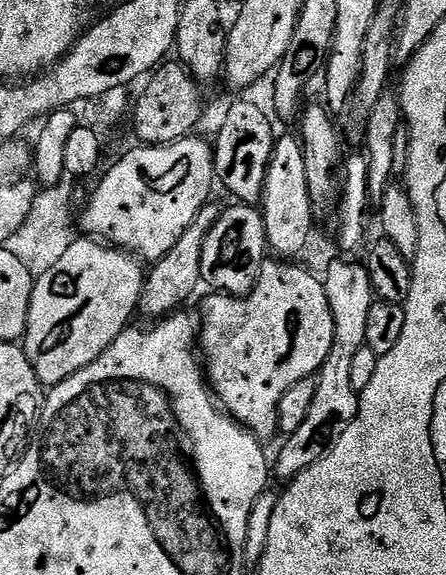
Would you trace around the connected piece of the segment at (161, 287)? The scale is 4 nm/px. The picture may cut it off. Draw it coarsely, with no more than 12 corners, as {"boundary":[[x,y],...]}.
{"boundary":[[205,205],[147,268],[138,311],[181,310],[201,290],[202,245],[221,213]]}

